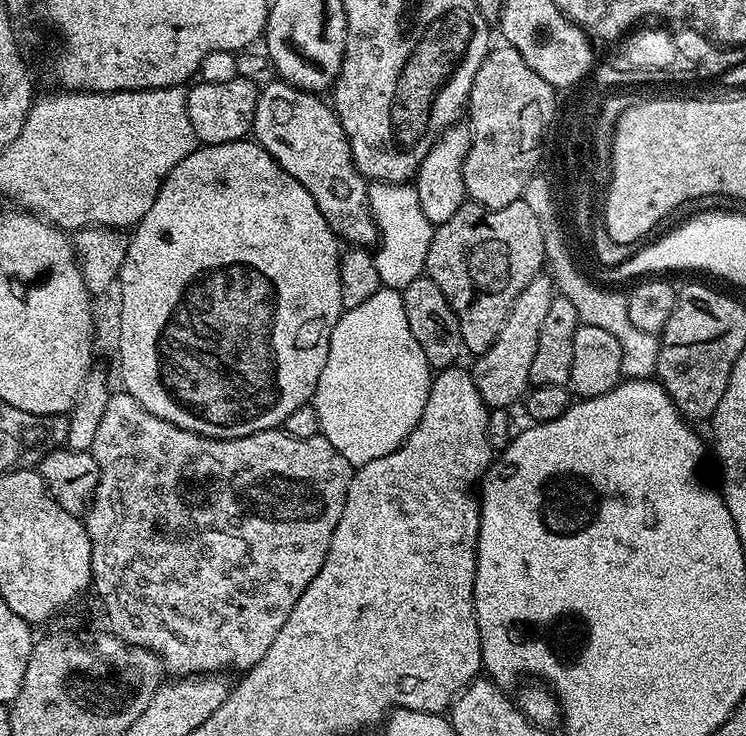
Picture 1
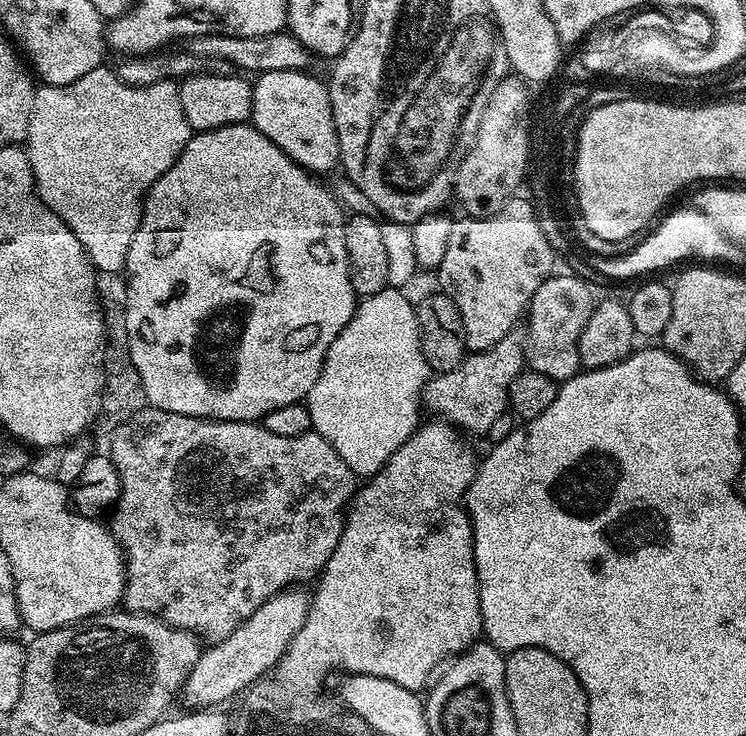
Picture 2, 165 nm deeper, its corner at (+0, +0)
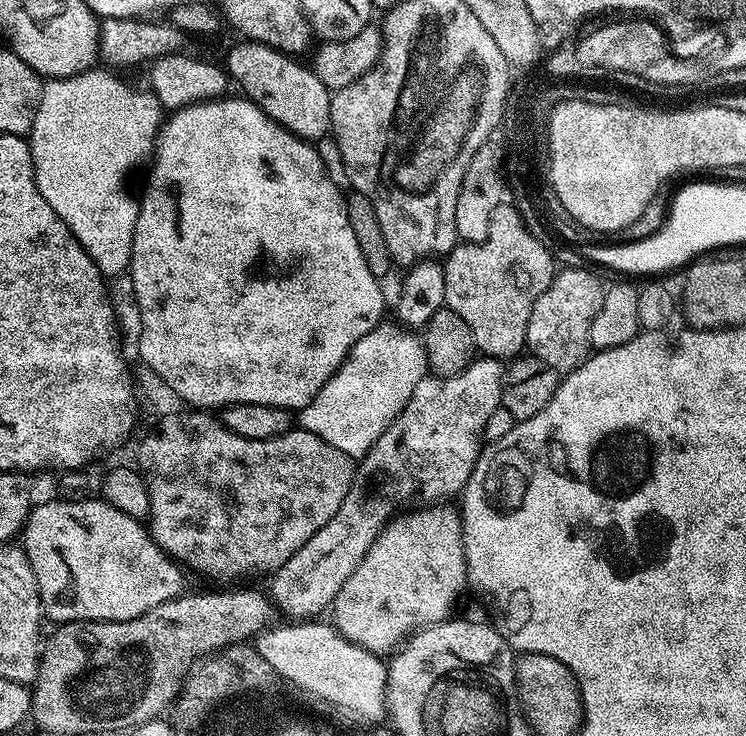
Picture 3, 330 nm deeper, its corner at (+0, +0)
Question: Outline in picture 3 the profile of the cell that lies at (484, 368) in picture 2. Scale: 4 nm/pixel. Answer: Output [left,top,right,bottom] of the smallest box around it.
[270,358,505,622]

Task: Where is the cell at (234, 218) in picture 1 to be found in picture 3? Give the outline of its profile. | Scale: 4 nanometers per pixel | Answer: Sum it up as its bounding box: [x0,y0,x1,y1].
[130,98,385,410]

